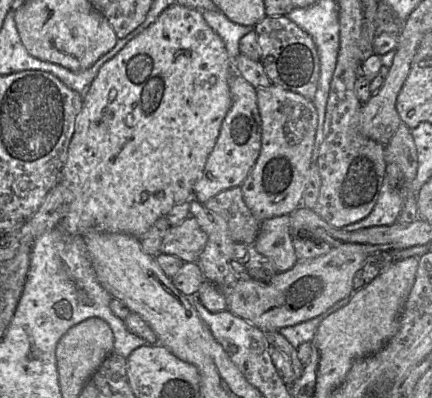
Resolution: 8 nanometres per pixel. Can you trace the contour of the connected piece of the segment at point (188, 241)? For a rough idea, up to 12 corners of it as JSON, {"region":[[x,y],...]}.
{"region":[[195,217],[170,226],[161,253],[197,262],[207,234]]}

